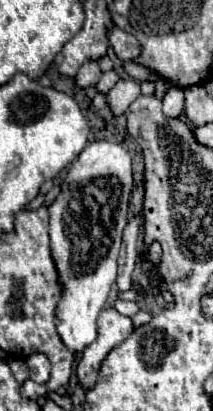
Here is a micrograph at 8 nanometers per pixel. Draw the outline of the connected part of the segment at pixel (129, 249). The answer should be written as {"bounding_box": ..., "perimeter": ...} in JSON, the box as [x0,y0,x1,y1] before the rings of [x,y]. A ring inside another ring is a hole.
{"bounding_box":[118,217,142,291],"perimeter":[[[134,217],[126,229],[124,229],[124,239],[119,252],[118,260],[118,291],[128,291],[132,283],[132,269],[136,262],[136,239],[138,239],[138,227],[142,225],[142,217]]]}

